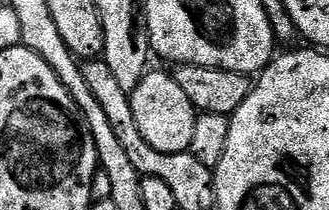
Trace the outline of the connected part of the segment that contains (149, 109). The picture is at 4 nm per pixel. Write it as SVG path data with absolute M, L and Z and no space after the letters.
M149 71L129 96L133 119L137 119L137 131L141 131L149 147L162 153L186 153L190 150L197 110L193 103L189 103L189 95L177 87L170 72Z

